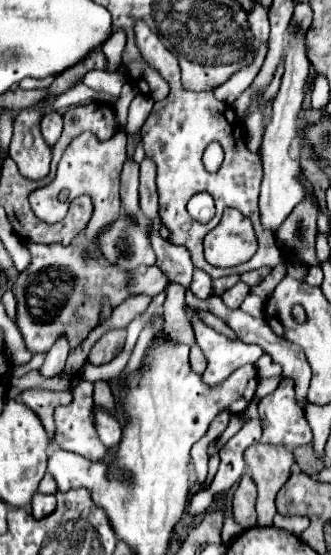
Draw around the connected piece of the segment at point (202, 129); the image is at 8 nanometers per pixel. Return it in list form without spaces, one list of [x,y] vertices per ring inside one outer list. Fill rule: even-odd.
[[[135,20],[135,42],[139,46],[143,60],[153,70],[157,70],[161,74],[161,78],[165,78],[171,86],[171,94],[165,100],[155,102],[149,118],[145,120],[145,124],[141,128],[141,140],[145,146],[145,154],[149,158],[153,158],[157,164],[159,218],[161,218],[163,226],[169,230],[167,240],[173,242],[175,246],[185,246],[191,254],[193,266],[205,270],[213,280],[221,278],[221,276],[229,276],[229,274],[243,274],[249,270],[257,270],[261,266],[275,268],[285,258],[283,258],[281,250],[277,250],[273,232],[261,226],[261,216],[259,216],[259,186],[261,186],[261,178],[263,178],[261,158],[247,150],[245,138],[243,138],[243,128],[241,128],[241,122],[239,122],[235,110],[231,106],[227,106],[225,102],[217,100],[211,92],[191,92],[191,90],[181,88],[179,60],[175,58],[175,54],[171,54],[165,48],[161,38],[157,34],[153,34],[143,20]],[[211,142],[219,142],[225,152],[223,166],[217,172],[207,172],[201,162],[203,150]],[[195,192],[209,192],[215,198],[217,214],[209,224],[201,224],[201,222],[193,220],[189,216],[189,212],[185,210],[187,200]],[[227,206],[237,208],[243,216],[251,218],[255,232],[257,232],[259,250],[255,252],[255,256],[249,262],[245,262],[241,266],[217,268],[217,266],[211,266],[203,258],[203,238],[209,230],[213,230],[217,226],[217,222],[221,220],[223,208],[227,208]]]

